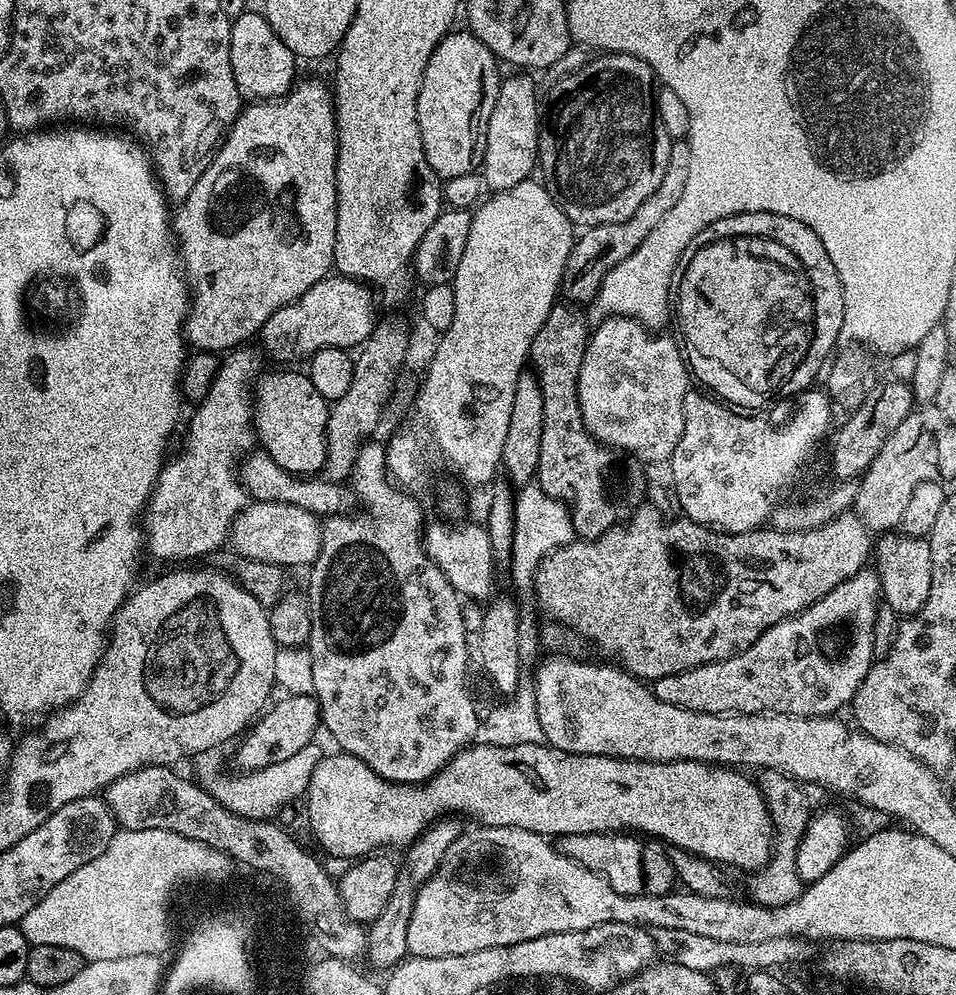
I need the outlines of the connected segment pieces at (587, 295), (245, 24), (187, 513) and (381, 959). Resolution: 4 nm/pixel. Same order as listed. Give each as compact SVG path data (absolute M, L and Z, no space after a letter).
M687 139L674 140L670 148L670 158L667 160L667 172L662 182L659 183L658 189L654 190L654 194L646 198L646 201L638 206L638 210L626 222L604 223L583 229L573 241L561 280L563 297L578 304L591 303L609 269L628 258L649 236L650 231L662 222L662 218L672 212L674 206L680 204L683 191L688 188L689 174L690 146L688 141Z
M263 11L244 12L231 21L230 30L230 70L234 70L234 82L238 86L241 97L248 102L279 100L291 92L294 87L292 75L296 72L298 57L295 56L274 34L270 22Z
M236 350L223 357L210 390L195 405L196 413L193 414L192 425L188 428L188 445L160 469L156 485L152 488L143 509L144 528L148 531L153 546L164 548L168 556L184 556L187 552L212 552L215 548L222 547L224 539L227 536L229 539L236 515L245 506L246 489L238 475L237 464L257 443L257 439L252 422L254 396L249 385L248 388L244 385L244 379L251 372L259 373L261 368L254 353L242 351L244 350Z
M440 818L425 828L422 835L412 841L408 852L408 872L412 875L412 880L408 876L399 877L396 891L392 893L392 899L378 914L375 920L371 921L370 927L366 932L366 953L368 960L372 964L378 964L381 969L387 969L399 960L409 955L408 950L408 927L412 917L412 907L416 901L417 886L424 883L429 876L433 875L443 865L446 850L454 842L454 838L459 836L462 831L462 824L456 818Z

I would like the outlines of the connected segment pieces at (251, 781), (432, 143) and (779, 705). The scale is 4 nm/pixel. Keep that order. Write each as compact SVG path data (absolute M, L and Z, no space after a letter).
M309 746L281 755L280 760L265 768L241 771L241 776L227 776L224 772L216 772L215 762L208 760L201 766L198 780L223 808L229 808L248 820L266 820L275 817L275 812L286 807L291 800L298 799L300 795L301 799L307 793L314 766L320 761L321 755L321 749Z
M457 30L449 31L447 36L438 41L435 50L430 54L430 62L426 62L426 70L422 78L422 86L418 94L418 126L422 134L422 146L426 154L426 162L432 171L436 173L437 177L443 178L445 181L453 180L459 176L465 176L467 172L473 171L472 159L477 159L478 156L478 132L476 136L476 127L481 127L482 118L487 118L494 110L494 102L498 98L498 90L500 89L500 81L502 79L501 73L496 73L496 64L498 65L497 57L492 55L492 51L487 48L476 36L473 36L471 31L463 30L464 32L456 32Z
M865 566L797 616L770 625L746 650L725 660L697 664L695 668L665 676L662 682L655 685L655 694L662 701L698 711L785 712L788 715L831 717L840 712L838 710L843 704L844 707L851 705L856 689L873 666L876 599L879 601L881 596L879 575Z

